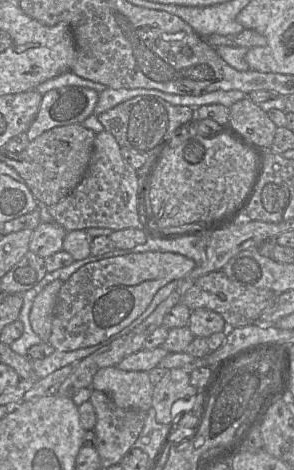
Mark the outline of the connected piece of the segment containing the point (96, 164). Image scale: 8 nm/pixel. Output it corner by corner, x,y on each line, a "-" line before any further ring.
106,130
96,134
91,160
83,179
68,196
48,207
48,213
67,232
87,228
106,228
112,231
126,228
141,229
138,216
141,177
138,177
137,170
124,160
120,149
114,136

